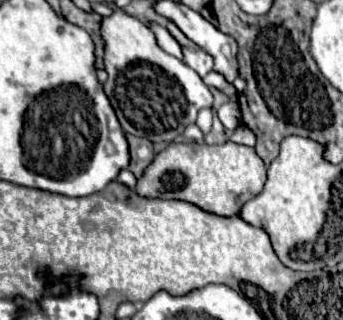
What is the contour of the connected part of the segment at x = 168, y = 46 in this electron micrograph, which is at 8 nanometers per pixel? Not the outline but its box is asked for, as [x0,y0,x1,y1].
[151,23,183,59]

